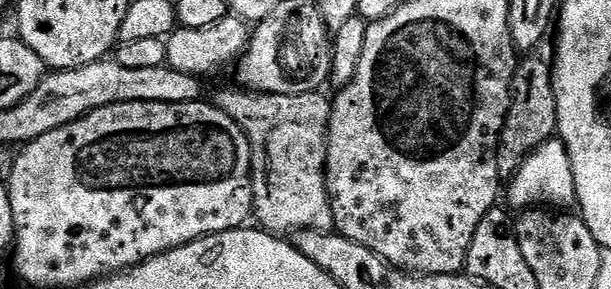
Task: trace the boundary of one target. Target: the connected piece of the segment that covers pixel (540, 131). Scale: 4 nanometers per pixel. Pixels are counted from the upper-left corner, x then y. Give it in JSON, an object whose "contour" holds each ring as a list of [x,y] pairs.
{"contour":[[[524,57],[516,64],[516,76],[512,78],[512,103],[500,134],[498,169],[501,176],[508,177],[523,163],[526,156],[557,134],[558,105],[554,71],[536,57]]]}

